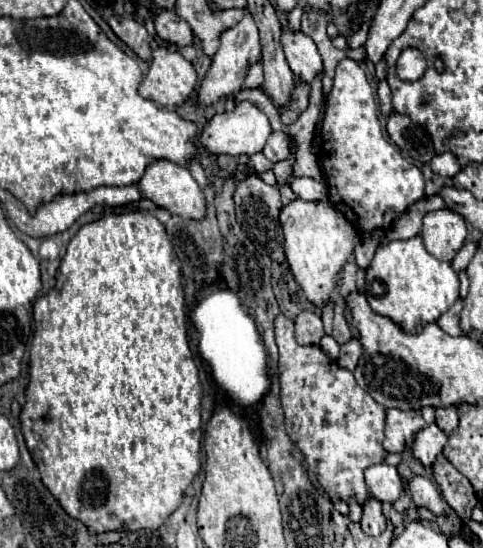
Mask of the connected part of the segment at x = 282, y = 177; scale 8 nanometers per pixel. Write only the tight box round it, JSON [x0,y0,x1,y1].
[273,135,297,187]

